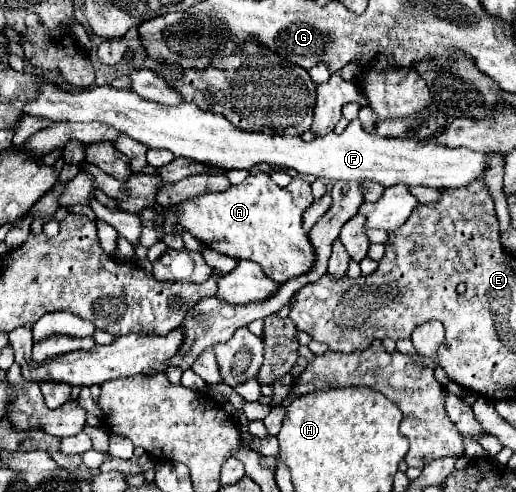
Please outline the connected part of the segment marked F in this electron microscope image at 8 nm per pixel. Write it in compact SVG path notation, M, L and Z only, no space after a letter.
M42 80L40 96L24 106L24 114L42 116L50 120L92 122L100 120L126 136L142 142L146 148L166 148L174 156L184 156L194 162L216 166L224 170L250 170L256 164L292 168L300 174L312 174L322 180L374 180L382 186L430 186L430 188L464 188L470 182L484 178L488 170L488 156L476 150L446 148L416 138L380 138L362 130L360 120L352 120L342 134L316 136L304 142L300 136L244 132L228 122L222 114L198 110L194 104L164 106L140 98L136 92L116 90L112 86L92 88L70 94L50 80Z

